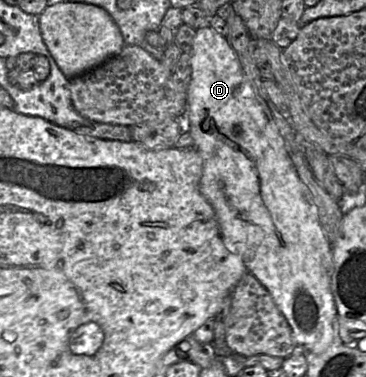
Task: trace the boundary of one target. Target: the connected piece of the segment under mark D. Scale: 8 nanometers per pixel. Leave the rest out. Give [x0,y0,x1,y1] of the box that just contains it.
[185,24,337,353]

